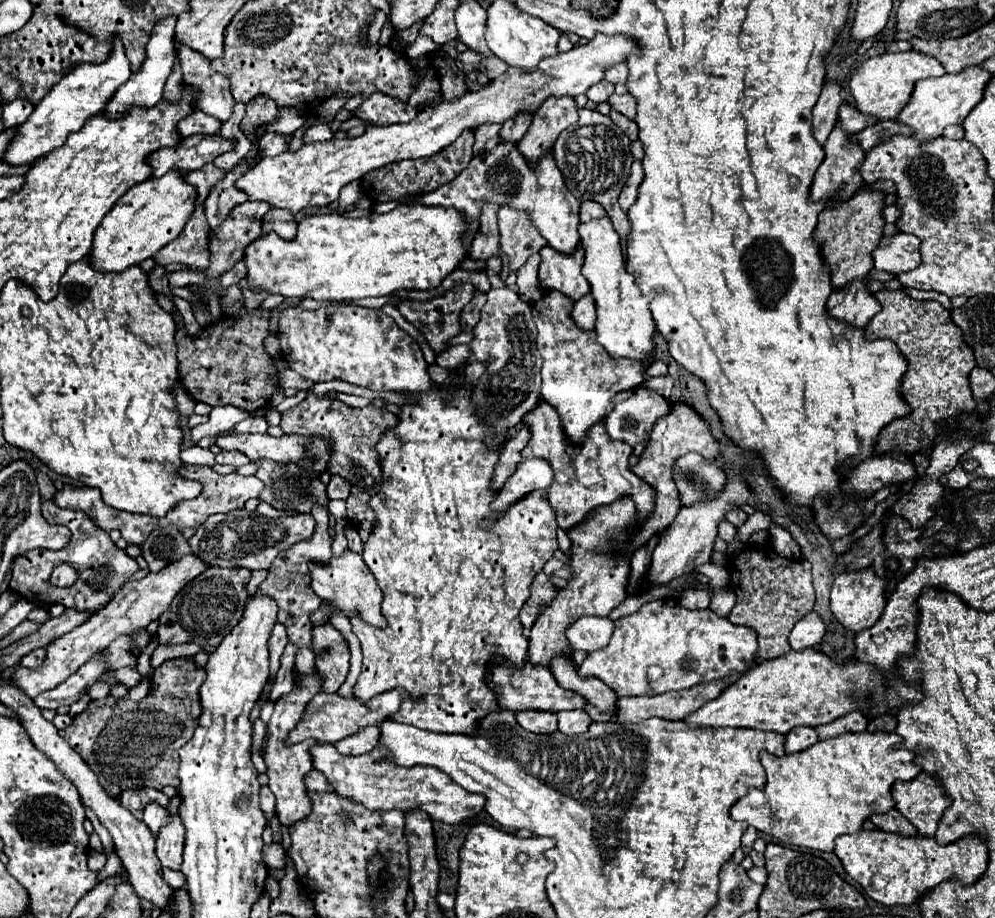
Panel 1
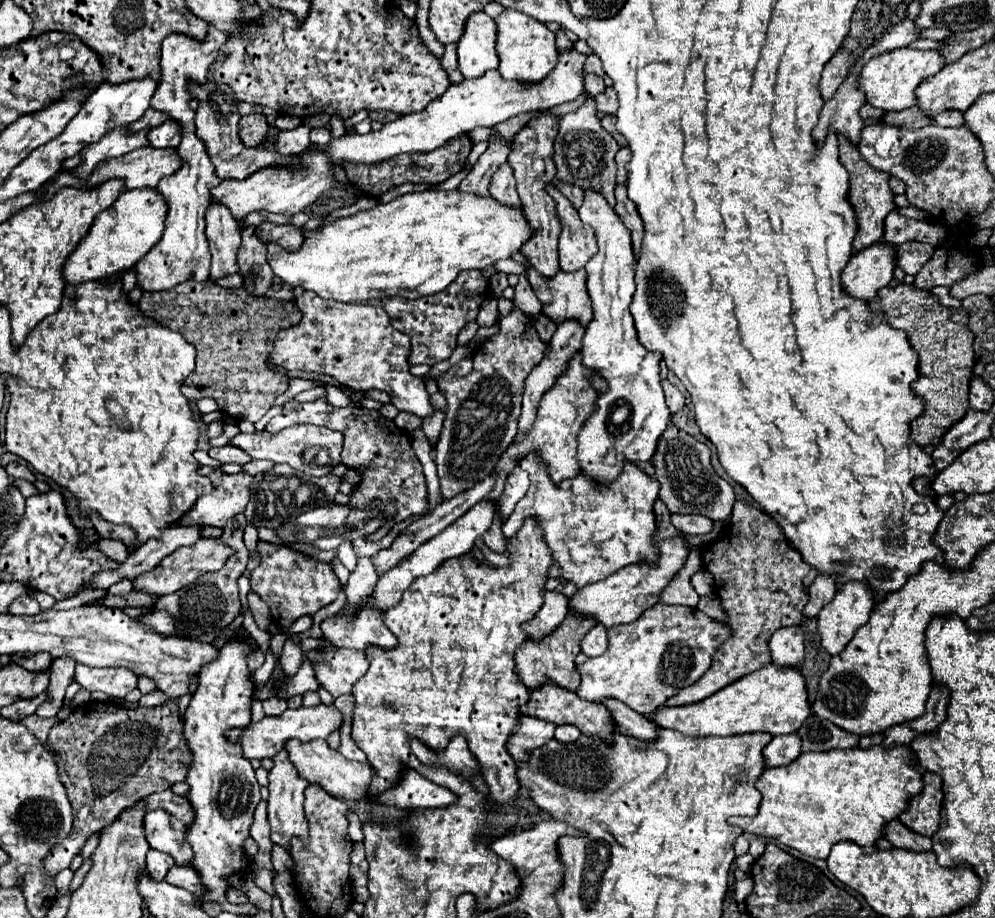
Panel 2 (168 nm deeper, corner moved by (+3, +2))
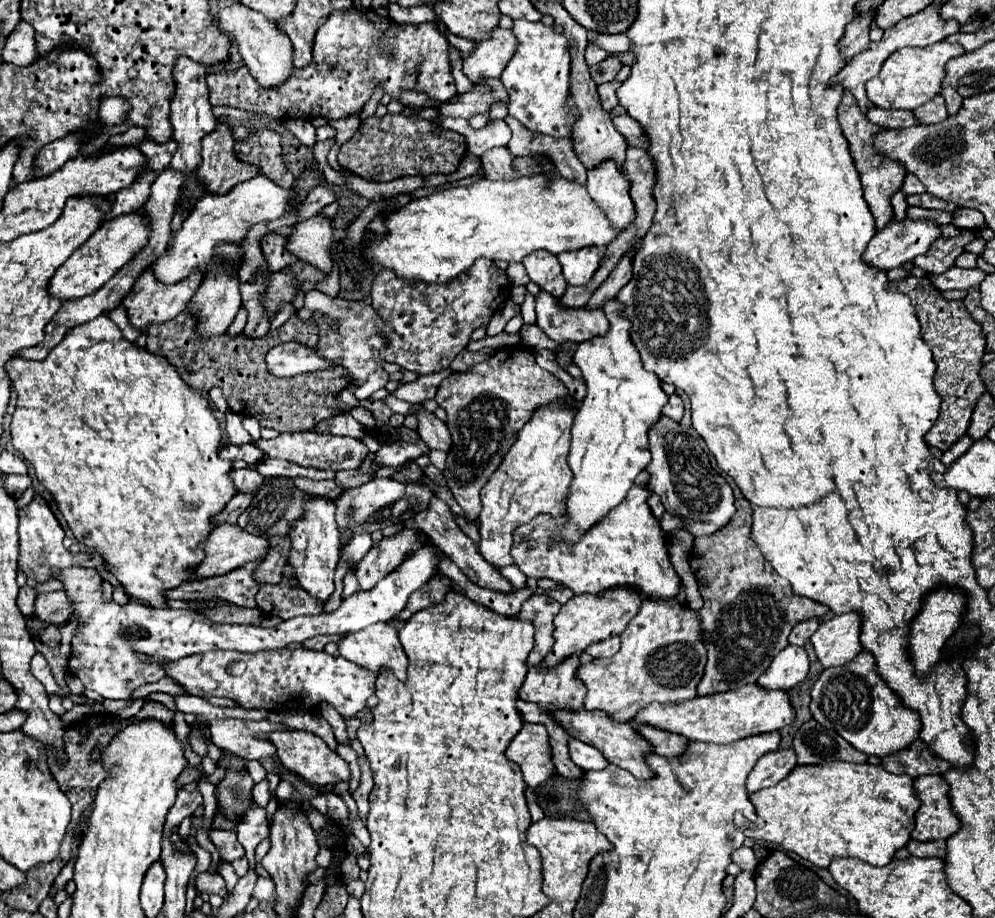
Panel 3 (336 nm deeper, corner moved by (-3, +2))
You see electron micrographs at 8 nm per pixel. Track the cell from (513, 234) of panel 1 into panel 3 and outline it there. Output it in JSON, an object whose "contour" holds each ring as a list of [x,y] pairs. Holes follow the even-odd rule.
{"contour":[[[492,148],[482,154],[484,174],[488,180],[516,180],[520,178],[518,172],[514,172],[512,164],[514,156],[508,152],[508,148]]]}

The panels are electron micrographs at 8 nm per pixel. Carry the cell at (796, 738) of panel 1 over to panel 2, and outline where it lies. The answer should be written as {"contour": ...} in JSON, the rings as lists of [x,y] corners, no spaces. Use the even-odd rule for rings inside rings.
{"contour":[[[796,734],[774,736],[772,742],[764,748],[764,768],[786,766],[802,754],[800,738]]]}

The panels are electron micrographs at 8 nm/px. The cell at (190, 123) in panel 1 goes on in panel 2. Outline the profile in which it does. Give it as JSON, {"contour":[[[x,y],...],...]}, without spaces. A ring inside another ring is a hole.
{"contour":[[[166,120],[148,132],[148,142],[152,148],[176,148],[180,144],[180,130],[172,120]]]}

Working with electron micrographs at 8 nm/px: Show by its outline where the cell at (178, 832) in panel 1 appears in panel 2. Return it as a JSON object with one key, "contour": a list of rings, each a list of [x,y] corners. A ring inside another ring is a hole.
{"contour":[[[150,850],[148,856],[146,856],[146,870],[148,870],[148,876],[150,880],[164,880],[166,872],[172,868],[172,860],[168,860],[168,856],[164,856],[162,852],[156,852],[156,850]]]}

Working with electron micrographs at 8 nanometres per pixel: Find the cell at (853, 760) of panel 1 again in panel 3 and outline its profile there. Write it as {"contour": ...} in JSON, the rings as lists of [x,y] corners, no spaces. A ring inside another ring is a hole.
{"contour":[[[830,760],[830,764],[796,766],[784,780],[770,788],[750,794],[756,806],[756,822],[744,828],[744,834],[758,842],[774,842],[784,850],[796,852],[818,868],[828,868],[834,856],[854,856],[874,866],[886,866],[898,848],[904,848],[914,828],[914,814],[920,800],[914,792],[914,778],[908,774],[890,774],[882,764],[848,764],[844,760]]]}

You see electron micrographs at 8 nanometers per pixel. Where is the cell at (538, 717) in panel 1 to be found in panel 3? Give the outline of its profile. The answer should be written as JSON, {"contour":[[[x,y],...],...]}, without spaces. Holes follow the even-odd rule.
{"contour":[[[526,722],[506,750],[506,756],[522,768],[528,788],[540,786],[554,774],[552,748],[548,740],[550,738],[544,724]]]}

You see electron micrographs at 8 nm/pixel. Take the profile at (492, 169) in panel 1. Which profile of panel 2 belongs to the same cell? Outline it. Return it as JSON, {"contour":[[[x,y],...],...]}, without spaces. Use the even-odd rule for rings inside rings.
{"contour":[[[548,186],[548,194],[556,200],[556,210],[558,218],[562,220],[562,234],[560,234],[560,244],[558,244],[558,254],[560,254],[560,268],[564,272],[576,272],[582,270],[592,254],[598,252],[596,246],[596,236],[590,226],[586,226],[578,210],[570,204],[570,200],[556,190],[556,186]]]}

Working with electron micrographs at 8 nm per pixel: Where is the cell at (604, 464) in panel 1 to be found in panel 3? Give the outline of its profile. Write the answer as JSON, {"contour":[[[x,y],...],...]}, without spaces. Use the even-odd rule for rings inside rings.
{"contour":[[[634,484],[628,496],[608,512],[598,524],[588,528],[578,542],[564,544],[556,542],[554,536],[566,524],[568,516],[536,516],[528,524],[522,524],[514,530],[512,558],[514,564],[528,578],[550,578],[558,584],[566,584],[574,594],[600,594],[608,588],[630,584],[638,586],[646,596],[670,598],[678,594],[680,578],[670,562],[668,546],[660,522],[654,518],[648,498],[652,496],[648,486]]]}

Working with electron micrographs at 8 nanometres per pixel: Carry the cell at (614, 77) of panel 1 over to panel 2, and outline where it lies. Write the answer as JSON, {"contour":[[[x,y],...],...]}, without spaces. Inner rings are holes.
{"contour":[[[592,54],[592,56],[586,58],[586,62],[584,62],[584,72],[586,72],[586,74],[598,74],[598,76],[604,76],[600,58],[598,58],[596,54]]]}

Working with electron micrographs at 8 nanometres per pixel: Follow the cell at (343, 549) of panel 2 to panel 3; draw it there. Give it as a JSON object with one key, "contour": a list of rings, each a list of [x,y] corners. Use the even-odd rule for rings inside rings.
{"contour":[[[354,573],[347,574],[343,579],[343,584],[342,600],[356,593],[359,589],[359,583]]]}

